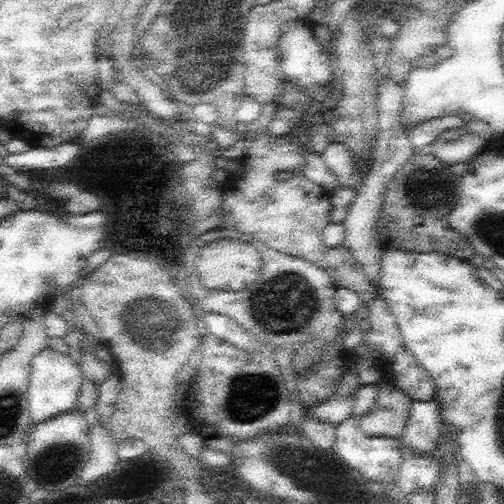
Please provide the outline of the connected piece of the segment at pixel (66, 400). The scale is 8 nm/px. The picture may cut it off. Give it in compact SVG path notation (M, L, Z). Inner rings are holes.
M50 346L40 350L40 354L36 354L32 358L32 370L28 387L28 400L32 420L27 430L32 430L32 426L36 426L38 422L50 420L50 418L54 418L58 414L67 413L68 410L77 408L80 388L85 380L81 366L76 364L68 354L54 352Z

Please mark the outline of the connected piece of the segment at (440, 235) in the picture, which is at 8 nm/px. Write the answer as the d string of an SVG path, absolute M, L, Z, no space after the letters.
M430 145L415 152L388 184L376 226L379 240L395 250L435 251L460 259L476 255L474 246L462 234L456 234L447 222L461 194L460 178L462 175L456 175L450 165L434 156Z

